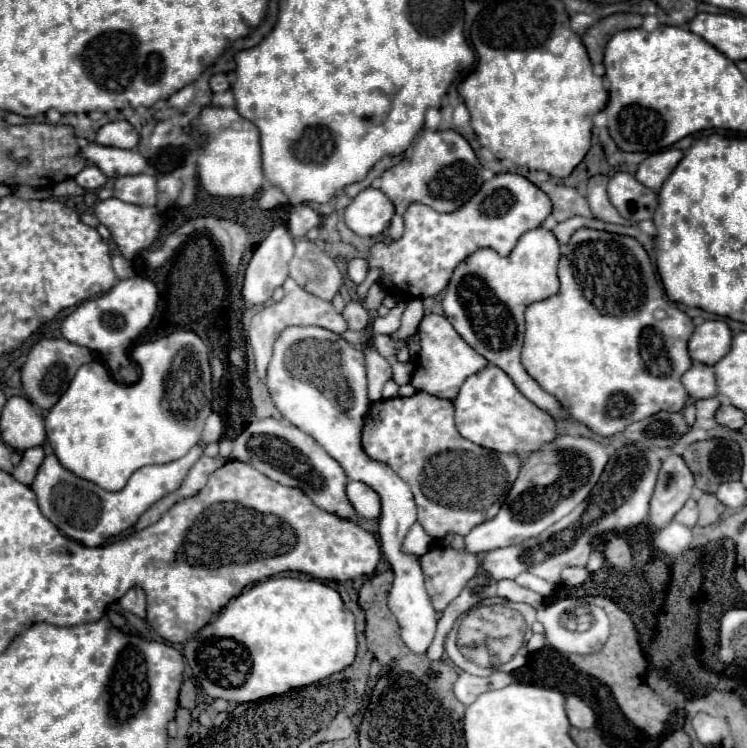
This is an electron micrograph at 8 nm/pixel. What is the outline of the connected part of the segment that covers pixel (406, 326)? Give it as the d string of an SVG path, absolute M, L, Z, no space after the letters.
M411 299L407 303L407 309L405 309L403 317L401 317L401 327L391 337L393 339L409 339L409 337L413 337L421 317L423 317L423 305L421 305L421 301L419 299Z

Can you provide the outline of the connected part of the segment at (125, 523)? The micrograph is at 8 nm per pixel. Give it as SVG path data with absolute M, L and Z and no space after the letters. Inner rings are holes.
M195 445L185 457L181 457L177 461L171 461L165 465L141 467L131 475L125 489L121 489L117 493L109 493L91 481L83 481L83 479L75 477L71 471L61 467L61 463L57 461L55 455L47 455L37 471L37 477L31 485L31 489L37 495L41 513L51 523L55 523L61 533L65 533L67 537L71 537L87 547L101 547L105 541L121 535L123 531L129 531L137 523L141 513L145 513L153 503L157 503L169 491L175 491L181 485L181 481L185 479L187 471L193 467L193 463L201 457L201 453L203 453L203 449L199 445Z

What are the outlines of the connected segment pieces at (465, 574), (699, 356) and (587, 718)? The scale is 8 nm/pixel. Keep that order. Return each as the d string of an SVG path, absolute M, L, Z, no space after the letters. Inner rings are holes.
M445 537L431 543L431 551L421 557L421 567L425 573L425 587L431 603L437 613L443 613L443 609L461 593L469 579L473 579L479 569L479 559L477 555L469 555L463 549L463 537Z
M705 321L695 327L689 339L689 355L693 361L715 365L725 351L729 351L731 329L725 321Z
M567 695L567 715L575 729L593 729L597 723L593 709L577 695Z

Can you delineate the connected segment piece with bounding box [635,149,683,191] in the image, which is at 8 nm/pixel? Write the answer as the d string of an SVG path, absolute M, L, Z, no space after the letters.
M665 149L655 155L649 155L643 163L639 163L639 169L635 173L635 179L639 183L645 183L645 187L659 191L663 181L671 175L675 165L681 161L683 153L679 149Z

